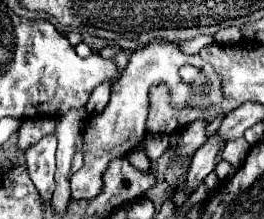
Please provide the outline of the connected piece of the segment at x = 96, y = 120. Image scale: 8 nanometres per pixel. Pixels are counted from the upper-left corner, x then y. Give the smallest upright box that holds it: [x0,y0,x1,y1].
[72,41,223,199]

